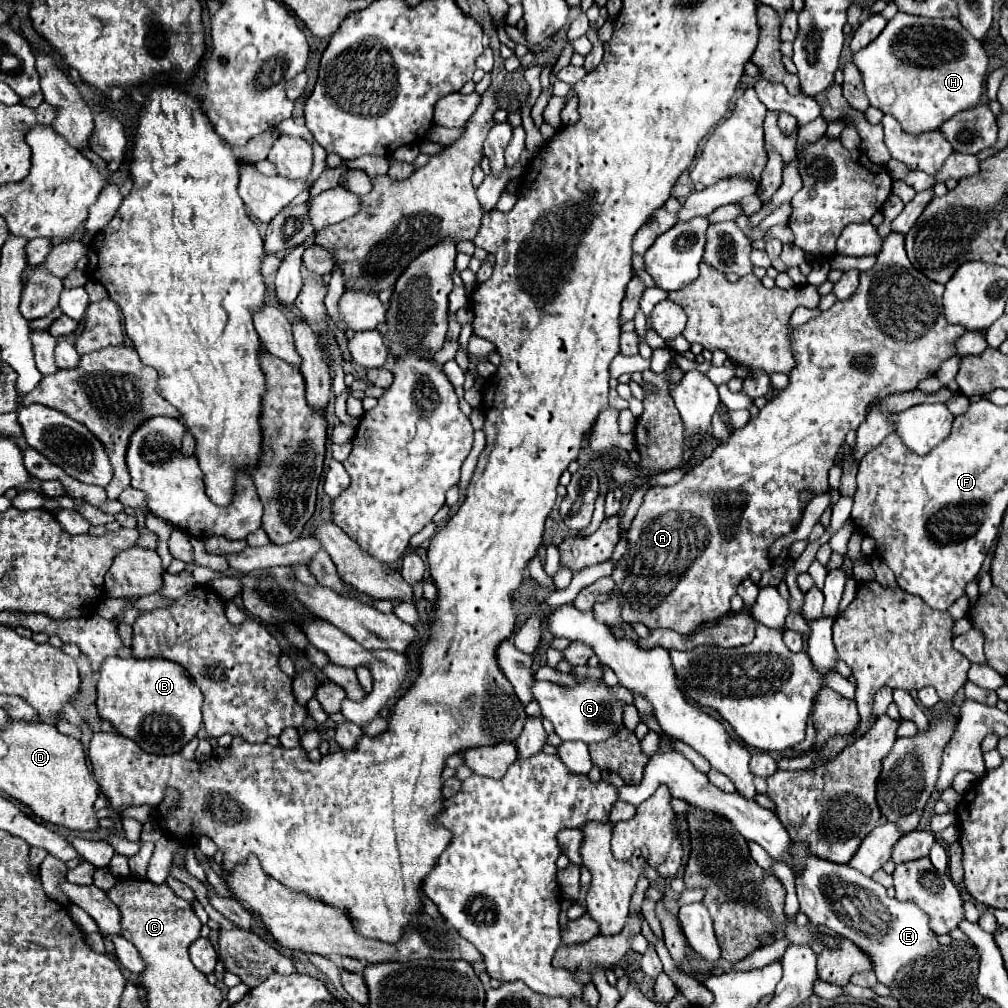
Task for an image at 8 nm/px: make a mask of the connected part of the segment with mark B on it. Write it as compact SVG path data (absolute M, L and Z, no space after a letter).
M109 657L101 667L101 677L97 681L97 715L111 721L111 725L125 737L137 741L137 745L155 755L179 753L185 743L189 743L201 729L201 703L203 695L193 685L191 677L181 669L181 665L167 659L121 659Z

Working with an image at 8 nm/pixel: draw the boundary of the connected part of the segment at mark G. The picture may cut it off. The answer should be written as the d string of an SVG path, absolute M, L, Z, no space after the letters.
M534 680L535 699L541 705L543 717L547 717L555 733L563 741L583 741L583 743L597 743L605 741L605 737L615 731L619 723L623 723L623 703L615 703L603 681L577 681L575 687L561 689L550 681Z

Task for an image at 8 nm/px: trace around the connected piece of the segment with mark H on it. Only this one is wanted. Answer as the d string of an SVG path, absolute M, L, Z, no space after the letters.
M901 11L887 23L887 27L873 43L853 53L853 63L863 77L865 93L871 107L893 115L899 125L913 135L935 131L955 113L977 105L987 73L987 55L981 41L973 39L957 19L929 19Z

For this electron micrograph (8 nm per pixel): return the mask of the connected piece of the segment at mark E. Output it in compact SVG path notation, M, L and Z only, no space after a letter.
M801 843L793 845L793 855L805 865L803 875L797 877L797 897L801 911L811 923L821 923L839 935L849 935L849 941L871 959L873 971L881 983L891 985L897 967L915 963L917 959L927 957L931 951L939 951L941 945L929 927L929 917L921 913L917 905L909 901L897 901L895 897L891 899L883 885L857 873L849 865L809 857L805 845Z

